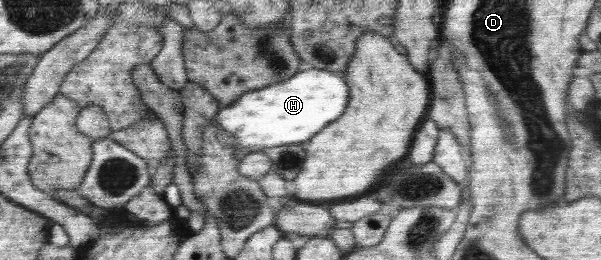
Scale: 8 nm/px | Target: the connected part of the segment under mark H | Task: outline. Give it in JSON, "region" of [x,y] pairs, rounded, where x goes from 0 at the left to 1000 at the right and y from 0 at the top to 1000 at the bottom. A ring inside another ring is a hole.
{"region":[[[517,265],[511,273],[494,273],[494,285],[468,323],[451,323],[424,354],[401,362],[379,404],[368,404],[356,446],[361,481],[371,504],[363,538],[369,554],[389,546],[396,577],[414,577],[414,585],[438,581],[441,569],[454,562],[471,562],[473,554],[494,554],[517,538],[527,508],[534,508],[541,485],[564,462],[564,446],[574,431],[581,385],[581,327],[574,319],[571,277]]]}

